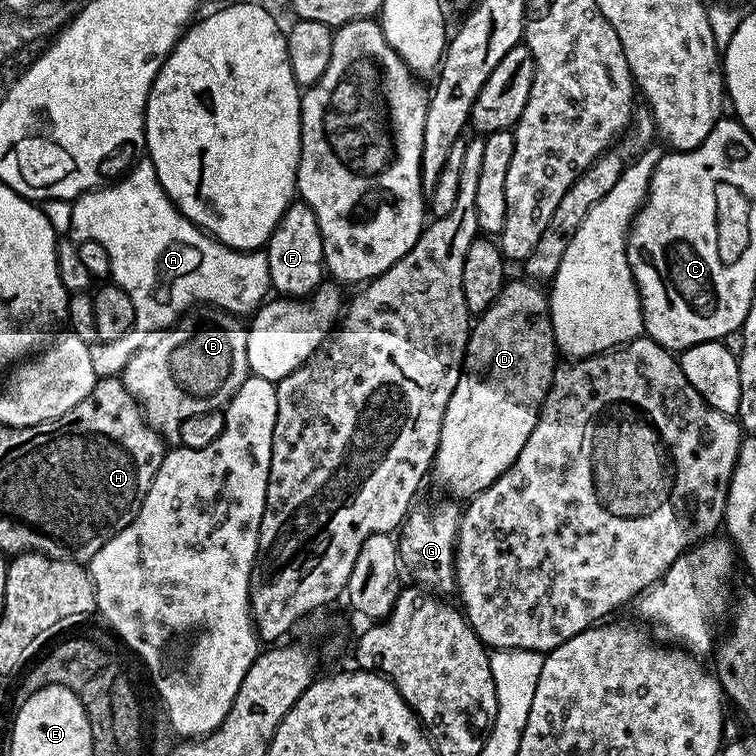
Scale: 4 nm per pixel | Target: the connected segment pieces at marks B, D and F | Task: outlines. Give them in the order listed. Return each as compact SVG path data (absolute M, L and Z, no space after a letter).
M197 306L184 313L179 320L163 332L155 333L149 344L141 343L136 352L126 362L122 379L124 388L140 405L144 419L161 436L171 438L180 428L183 420L192 420L195 416L204 416L207 412L223 409L228 401L242 386L250 374L246 358L246 338L248 329L239 315L225 312L222 308Z
M509 279L495 302L479 313L477 320L480 321L471 325L458 386L454 386L450 402L446 402L436 458L430 472L433 477L436 475L437 482L452 498L477 496L512 465L518 454L522 454L522 446L526 446L526 438L530 438L530 430L534 430L538 422L540 407L548 387L552 385L552 374L558 367L556 337L552 334L552 318L545 289L543 292L540 289L543 287L527 279L519 279Z
M293 202L282 214L278 226L272 232L266 245L268 265L270 266L270 282L281 297L307 298L321 287L325 279L326 269L323 265L324 251L322 238L316 216L303 202Z

